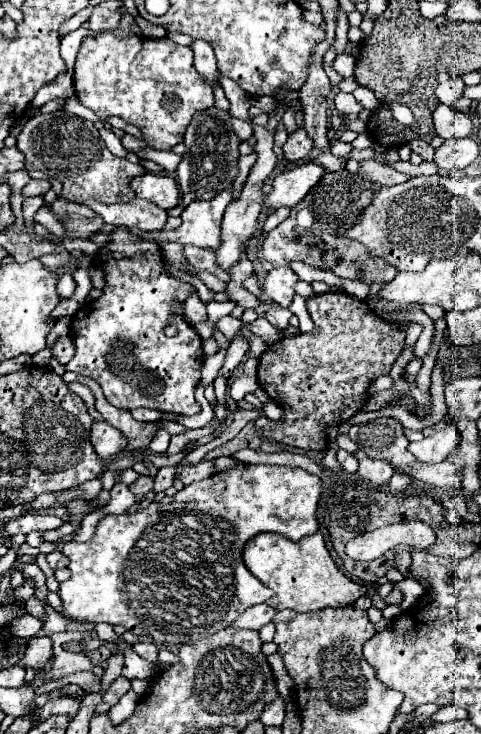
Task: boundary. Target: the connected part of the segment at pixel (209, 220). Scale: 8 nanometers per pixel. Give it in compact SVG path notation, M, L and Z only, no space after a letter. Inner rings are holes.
M224 188L212 200L192 200L184 212L180 214L182 224L176 230L156 230L144 232L140 238L146 242L154 242L164 248L168 242L192 244L192 246L208 246L216 250L220 242L220 222L224 208L232 200L232 188Z

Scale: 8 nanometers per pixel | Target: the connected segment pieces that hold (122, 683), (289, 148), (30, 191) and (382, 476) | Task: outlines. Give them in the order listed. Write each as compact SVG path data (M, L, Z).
M118 676L112 684L110 684L110 688L104 692L104 696L102 696L102 700L104 702L108 702L108 704L116 704L128 690L130 690L130 680L128 678L124 678L124 676Z
M298 128L296 132L292 132L288 136L288 142L282 148L284 148L284 158L286 160L298 162L298 160L306 158L308 152L312 150L312 140L306 136L306 132L302 128Z
M33 179L22 188L22 196L24 196L24 198L44 196L48 190L50 190L50 182L48 182L48 180Z
M358 450L354 456L356 456L358 462L360 462L356 474L358 474L362 480L366 480L366 482L370 482L370 484L374 484L374 486L382 486L382 484L386 484L386 482L392 478L394 468L392 468L388 462L372 460L372 458L368 458L364 452L360 452L360 450Z

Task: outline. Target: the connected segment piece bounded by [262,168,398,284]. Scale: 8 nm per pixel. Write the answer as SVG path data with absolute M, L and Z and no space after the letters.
M346 168L336 172L324 172L320 182L296 204L290 208L290 216L278 224L264 240L262 254L272 266L288 266L292 260L300 260L314 268L320 268L322 262L332 266L336 276L350 280L360 280L366 284L388 284L398 274L396 266L386 264L384 258L370 256L366 246L340 236L342 228L350 228L360 220L360 214L370 206L378 184L368 178L362 178L360 172L350 174Z

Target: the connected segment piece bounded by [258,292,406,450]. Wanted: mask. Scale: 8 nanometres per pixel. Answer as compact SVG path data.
M326 292L312 294L306 298L308 312L314 320L314 330L310 334L284 336L282 340L268 346L268 350L260 356L258 364L258 382L260 388L284 408L284 420L272 422L264 428L264 436L288 446L304 448L304 450L326 450L324 430L328 426L338 426L352 418L358 410L364 408L368 400L368 386L380 376L388 374L394 360L404 348L406 332L392 322L386 322L378 314L374 314L366 302L352 298L344 292Z

